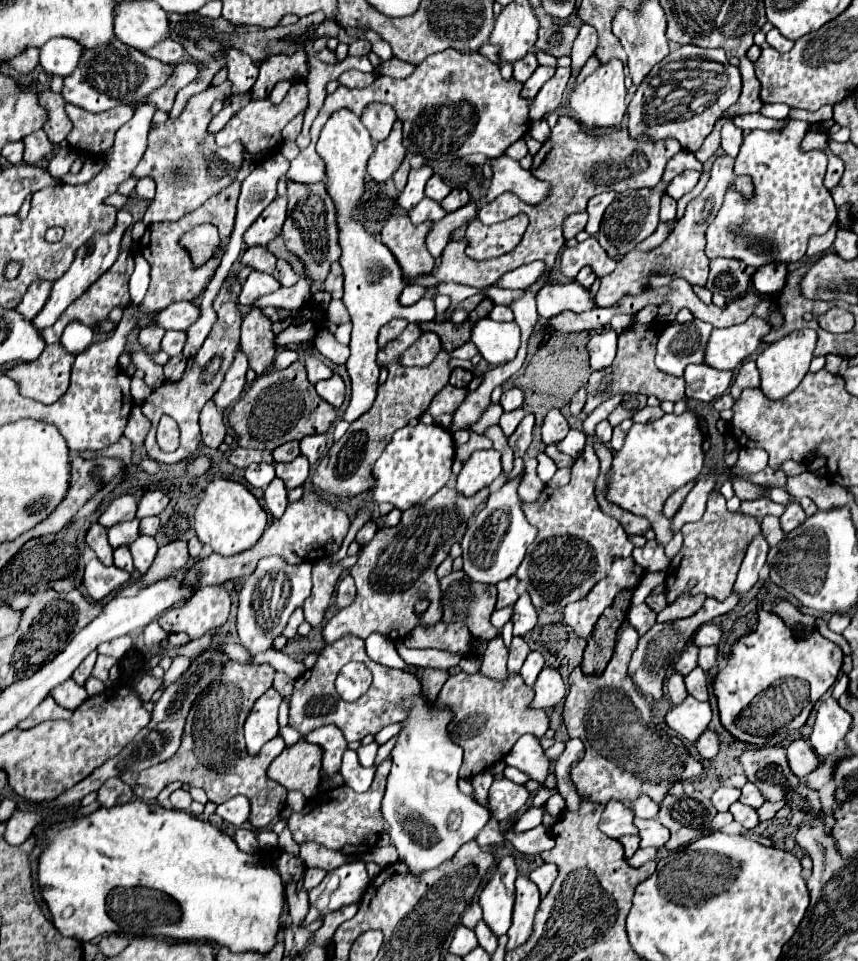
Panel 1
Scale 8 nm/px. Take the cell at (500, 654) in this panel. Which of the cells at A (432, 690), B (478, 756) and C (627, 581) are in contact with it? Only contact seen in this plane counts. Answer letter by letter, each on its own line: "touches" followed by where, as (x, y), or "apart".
A: apart
B: touches (492, 678)
C: apart

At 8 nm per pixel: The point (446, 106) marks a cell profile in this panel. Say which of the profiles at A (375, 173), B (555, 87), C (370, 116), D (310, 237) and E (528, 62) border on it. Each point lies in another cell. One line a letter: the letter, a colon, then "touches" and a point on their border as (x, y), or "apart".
A: touches (402, 135)
B: touches (529, 108)
C: touches (384, 103)
D: touches (305, 183)
E: touches (517, 80)

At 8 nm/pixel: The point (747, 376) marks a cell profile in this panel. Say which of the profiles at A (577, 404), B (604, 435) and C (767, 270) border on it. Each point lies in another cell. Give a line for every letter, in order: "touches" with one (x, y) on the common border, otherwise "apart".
A: apart
B: apart
C: apart

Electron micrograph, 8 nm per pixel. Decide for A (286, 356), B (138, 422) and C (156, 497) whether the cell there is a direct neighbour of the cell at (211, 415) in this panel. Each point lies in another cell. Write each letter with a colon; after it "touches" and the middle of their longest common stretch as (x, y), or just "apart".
A: apart
B: apart
C: apart

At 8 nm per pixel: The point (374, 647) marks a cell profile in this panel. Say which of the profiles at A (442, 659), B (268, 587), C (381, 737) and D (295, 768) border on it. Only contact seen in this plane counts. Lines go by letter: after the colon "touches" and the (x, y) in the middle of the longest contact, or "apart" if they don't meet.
A: touches (404, 658)
B: apart
C: apart
D: apart

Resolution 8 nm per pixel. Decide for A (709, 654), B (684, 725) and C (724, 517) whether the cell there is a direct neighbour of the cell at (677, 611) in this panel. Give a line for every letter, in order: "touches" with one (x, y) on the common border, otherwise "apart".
A: apart
B: apart
C: touches (677, 597)

